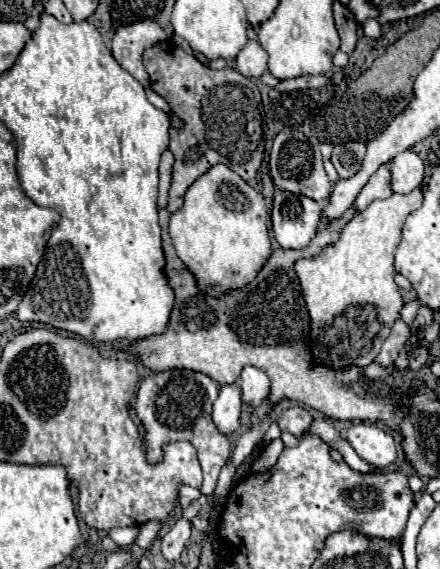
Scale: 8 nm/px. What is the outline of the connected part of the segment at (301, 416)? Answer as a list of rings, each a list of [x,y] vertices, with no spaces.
[[[293,406],[281,412],[281,416],[277,418],[281,432],[291,432],[295,436],[301,436],[305,430],[309,430],[313,418],[309,414],[307,408],[303,406]]]

